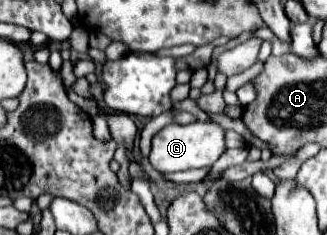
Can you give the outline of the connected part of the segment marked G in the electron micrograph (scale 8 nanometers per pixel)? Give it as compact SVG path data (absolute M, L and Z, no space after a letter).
M208 118L206 122L192 122L186 126L168 124L152 138L152 152L148 156L150 164L164 174L188 168L210 168L226 150L224 134L226 130L212 118Z

